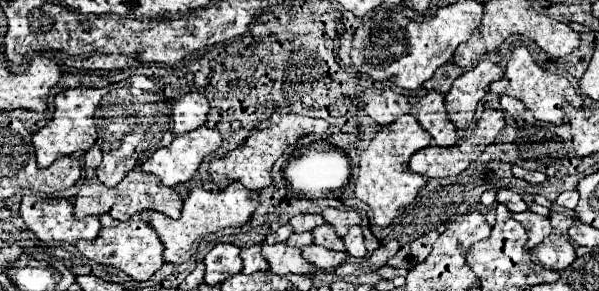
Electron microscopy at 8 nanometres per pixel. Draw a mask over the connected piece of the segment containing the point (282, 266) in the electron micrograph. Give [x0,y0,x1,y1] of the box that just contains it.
[262,243,318,275]

